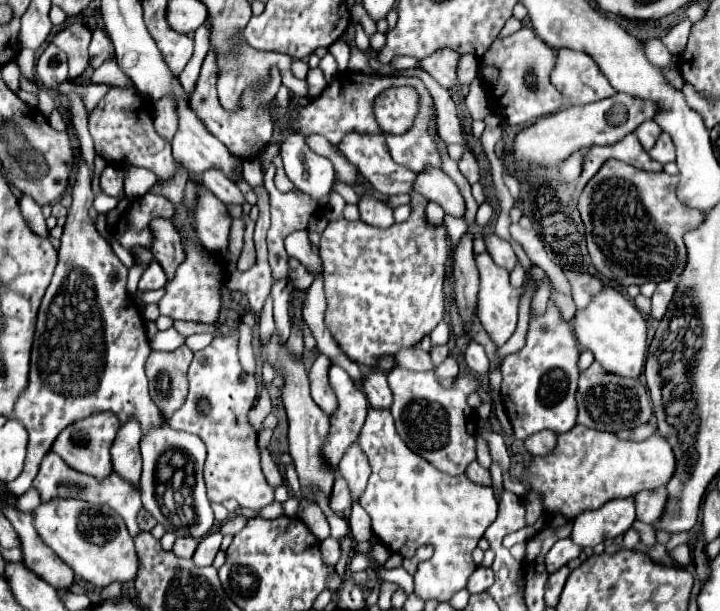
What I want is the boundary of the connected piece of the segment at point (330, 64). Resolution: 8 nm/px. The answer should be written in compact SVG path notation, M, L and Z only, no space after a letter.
M327 54L327 56L323 56L323 58L321 58L319 68L323 70L323 74L325 74L325 80L327 80L327 82L331 82L331 78L335 78L335 76L337 76L337 62L335 62L335 58L333 58L331 54Z

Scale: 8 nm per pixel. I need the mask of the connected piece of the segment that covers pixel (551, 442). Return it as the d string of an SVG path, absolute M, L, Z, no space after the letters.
M541 430L541 432L535 432L531 434L527 440L525 440L525 448L527 452L531 452L533 456L543 456L547 452L551 452L555 448L555 438L557 434L551 432L551 430Z

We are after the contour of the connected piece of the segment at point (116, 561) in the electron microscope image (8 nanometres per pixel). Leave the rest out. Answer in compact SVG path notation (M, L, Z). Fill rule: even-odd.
M55 498L41 502L33 512L33 524L39 538L85 582L109 586L111 582L133 580L139 568L133 538L129 536L123 518L107 504L91 504L77 498Z

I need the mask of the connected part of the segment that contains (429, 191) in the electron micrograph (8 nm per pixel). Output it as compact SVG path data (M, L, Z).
M431 166L423 168L415 178L413 190L425 196L429 202L439 204L445 210L445 214L463 216L465 212L465 202L459 188L447 174L441 172L441 168L431 168Z

